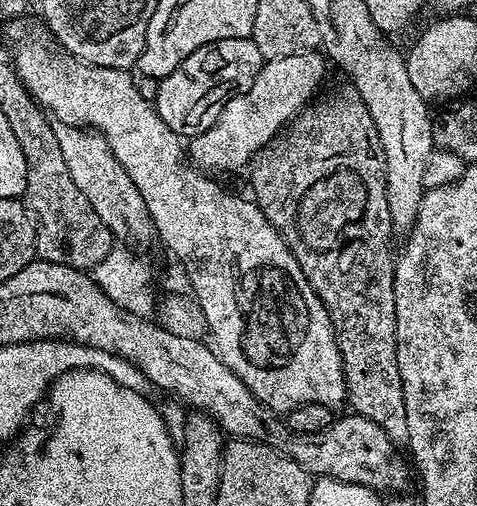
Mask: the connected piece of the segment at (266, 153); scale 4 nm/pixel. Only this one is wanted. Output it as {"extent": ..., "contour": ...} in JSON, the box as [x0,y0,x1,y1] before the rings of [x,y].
{"extent":[250,89,408,444],"contour":[[[347,89],[341,94],[334,95],[333,98],[326,99],[325,102],[318,103],[319,101],[317,101],[311,108],[305,109],[287,127],[286,133],[283,135],[283,138],[285,137],[284,146],[269,144],[264,149],[257,151],[256,157],[250,163],[252,190],[256,193],[254,195],[256,205],[260,207],[268,223],[279,234],[284,235],[284,242],[298,260],[306,280],[314,288],[314,292],[322,300],[324,307],[328,309],[332,326],[336,329],[336,343],[344,361],[344,383],[348,389],[347,405],[355,413],[366,416],[366,420],[374,420],[374,424],[378,424],[378,428],[382,428],[382,432],[386,432],[386,436],[390,436],[393,442],[404,444],[408,441],[408,429],[406,428],[406,400],[402,396],[402,380],[398,376],[396,309],[394,308],[394,276],[392,275],[394,269],[394,246],[392,250],[394,223],[388,207],[388,171],[384,168],[384,146],[378,140],[378,128],[374,128],[374,120],[370,120],[370,112],[366,108],[366,104],[356,95],[355,89]]]}

